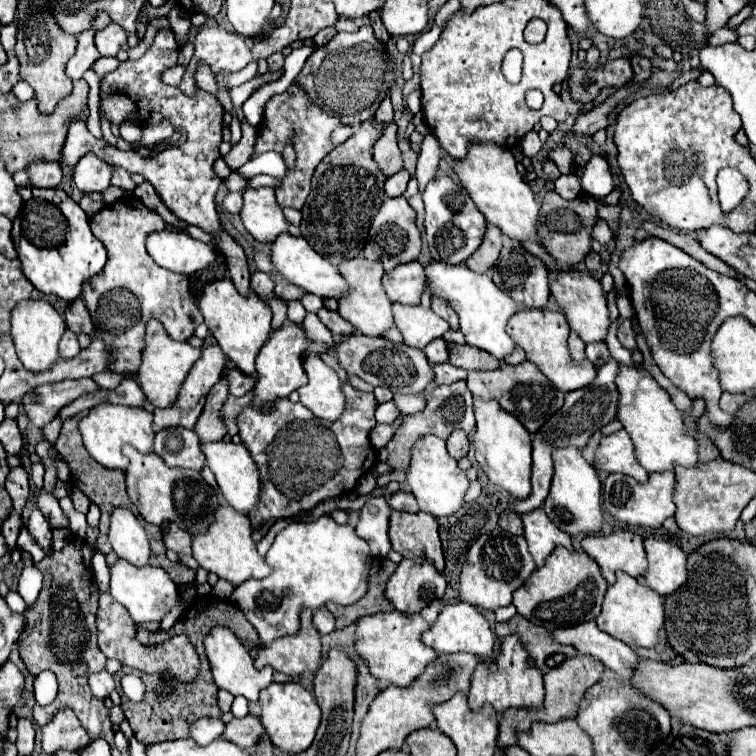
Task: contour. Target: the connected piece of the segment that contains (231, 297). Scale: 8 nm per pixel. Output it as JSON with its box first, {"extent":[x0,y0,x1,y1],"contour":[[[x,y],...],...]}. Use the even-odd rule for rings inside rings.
{"extent":[199,278,271,376],"contour":[[[223,278],[223,280],[213,280],[203,288],[203,294],[199,298],[199,310],[205,318],[209,332],[215,336],[225,356],[241,372],[255,376],[257,374],[255,358],[271,332],[271,310],[267,308],[267,304],[255,292],[241,296],[233,286],[233,282],[229,278]]]}

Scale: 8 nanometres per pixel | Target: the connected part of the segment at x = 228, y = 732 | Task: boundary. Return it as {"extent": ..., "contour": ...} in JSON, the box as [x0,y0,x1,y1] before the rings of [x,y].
{"extent":[221,716,263,750],"contour":[[[245,716],[245,718],[233,718],[227,726],[225,726],[225,734],[221,738],[225,738],[227,742],[233,742],[233,744],[239,744],[241,748],[247,748],[251,750],[259,736],[263,734],[263,726],[261,726],[261,720],[255,718],[255,716]]]}

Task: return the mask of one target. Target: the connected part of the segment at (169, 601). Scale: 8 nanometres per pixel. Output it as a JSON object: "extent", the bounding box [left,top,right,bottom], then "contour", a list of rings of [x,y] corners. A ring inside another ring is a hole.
{"extent":[111,558,181,624],"contour":[[[121,558],[111,566],[111,596],[127,608],[127,612],[137,624],[161,622],[163,616],[181,600],[177,594],[177,584],[169,580],[163,568],[155,568],[149,564],[139,568]]]}

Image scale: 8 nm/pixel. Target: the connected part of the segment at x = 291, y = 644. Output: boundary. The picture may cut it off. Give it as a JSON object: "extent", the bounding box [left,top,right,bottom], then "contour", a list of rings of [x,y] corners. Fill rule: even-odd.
{"extent":[255,610,321,676],"contour":[[[301,610],[301,628],[293,636],[283,636],[259,648],[255,658],[255,668],[263,668],[265,664],[273,666],[277,672],[289,676],[301,676],[305,670],[313,674],[321,666],[321,640],[319,632],[313,626],[311,610]]]}

